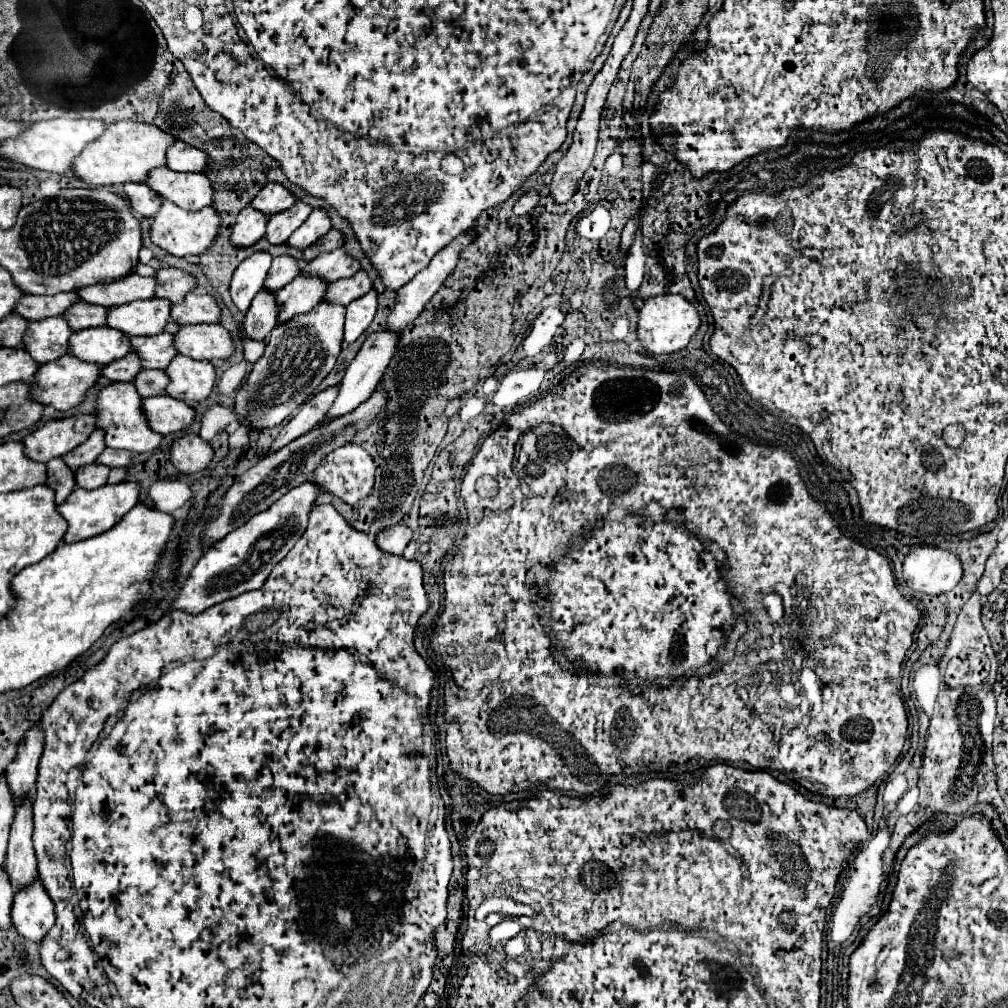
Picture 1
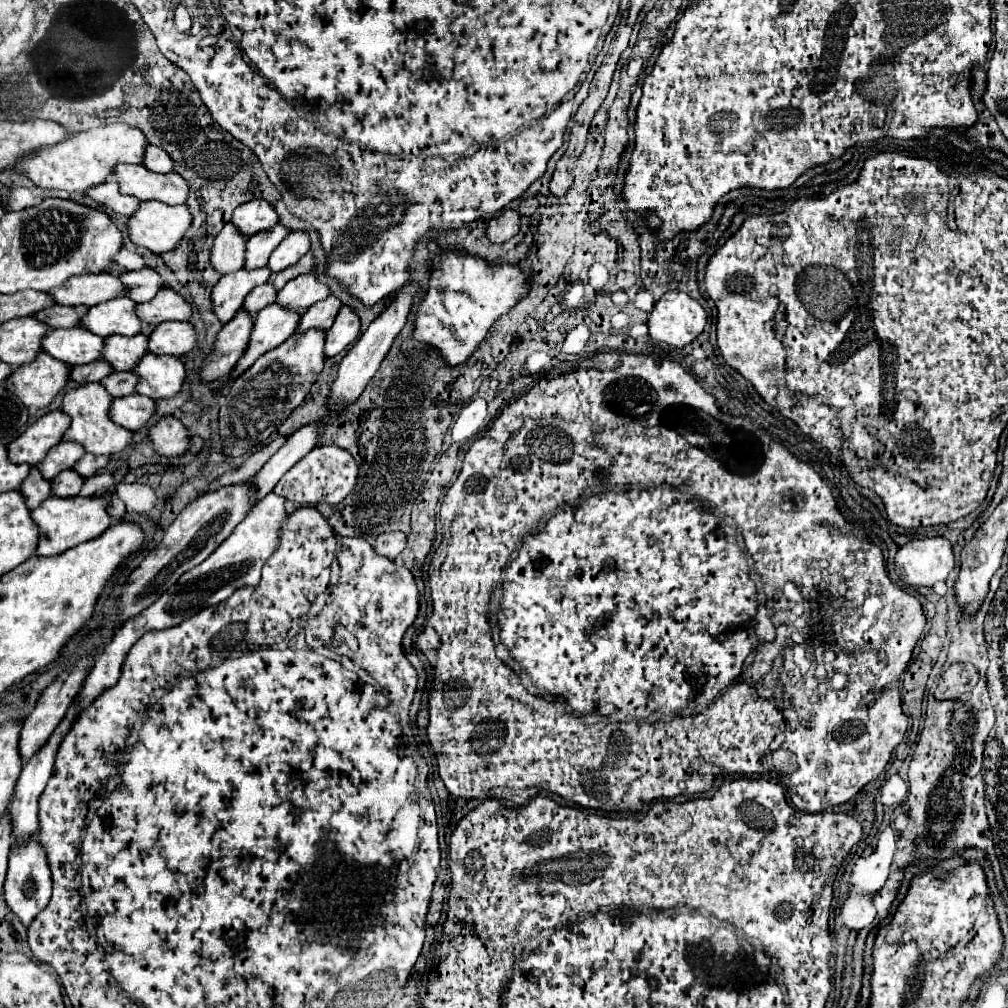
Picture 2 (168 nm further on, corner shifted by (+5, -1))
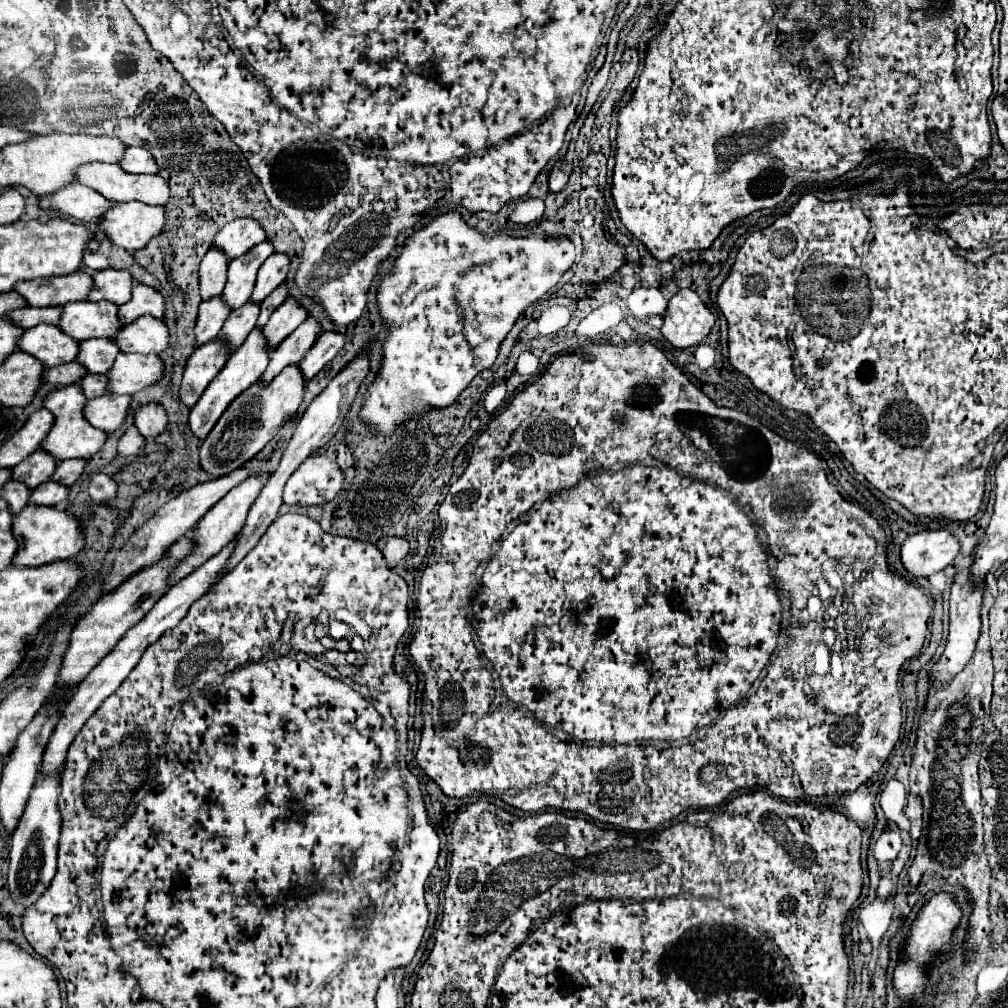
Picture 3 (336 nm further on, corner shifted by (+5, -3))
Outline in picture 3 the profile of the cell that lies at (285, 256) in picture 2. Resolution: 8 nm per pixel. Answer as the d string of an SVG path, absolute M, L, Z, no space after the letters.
M273 253L271 257L267 257L267 261L261 265L261 269L257 273L257 283L255 283L255 289L253 289L249 301L255 305L261 305L263 299L285 281L287 273L289 273L289 257L287 255Z

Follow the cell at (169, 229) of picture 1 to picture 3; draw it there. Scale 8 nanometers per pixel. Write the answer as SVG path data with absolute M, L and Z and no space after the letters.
M139 201L117 203L99 219L99 229L117 247L127 251L143 249L165 227L165 211L159 205Z

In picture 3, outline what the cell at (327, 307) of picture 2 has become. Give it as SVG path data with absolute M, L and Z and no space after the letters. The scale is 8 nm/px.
M307 319L303 321L303 325L299 325L275 351L273 357L267 365L267 369L263 371L259 383L263 387L267 387L267 383L271 383L271 379L275 379L275 375L279 375L283 371L283 367L291 365L291 363L299 363L305 353L311 349L311 345L315 343L319 335L319 323L315 319Z

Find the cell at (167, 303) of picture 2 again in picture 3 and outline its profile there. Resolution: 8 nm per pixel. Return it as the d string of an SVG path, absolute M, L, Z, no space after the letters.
M135 285L133 287L133 297L125 305L119 307L119 323L129 325L133 319L141 315L153 315L153 317L163 317L165 313L165 299L161 293L147 285Z

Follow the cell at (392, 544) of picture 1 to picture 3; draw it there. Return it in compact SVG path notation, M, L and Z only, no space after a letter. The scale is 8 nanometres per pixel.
M383 537L377 541L377 547L389 565L399 563L409 553L409 543L403 537Z

